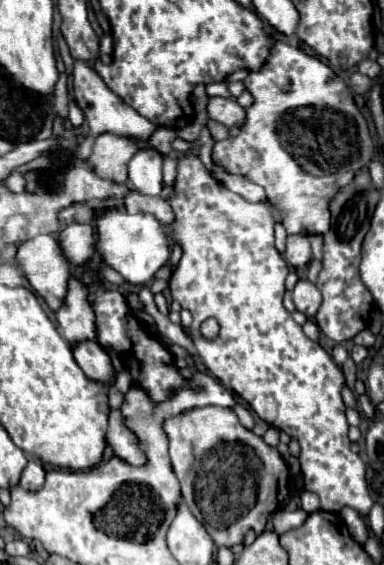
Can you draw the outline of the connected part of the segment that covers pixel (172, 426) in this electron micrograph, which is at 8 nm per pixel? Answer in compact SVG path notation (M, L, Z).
M207 406L205 410L197 408L187 414L169 418L165 422L165 432L169 436L173 470L181 482L183 502L187 504L191 514L207 528L209 536L217 546L231 548L235 544L241 544L247 530L255 530L255 534L261 534L269 518L289 502L281 500L281 484L289 478L289 470L281 454L277 452L277 448L267 446L263 438L243 428L237 420L237 414L231 408Z

